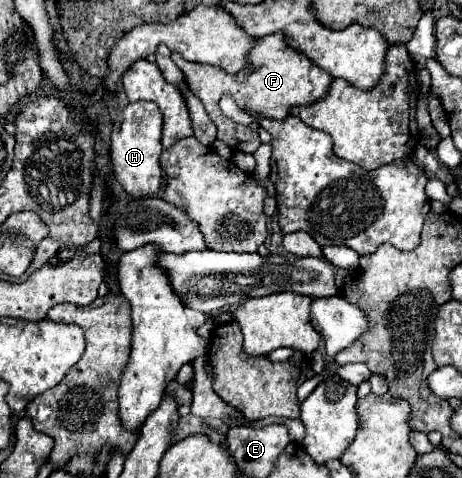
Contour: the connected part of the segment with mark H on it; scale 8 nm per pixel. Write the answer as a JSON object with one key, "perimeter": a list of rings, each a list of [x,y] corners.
{"perimeter":[[[132,102],[116,116],[112,124],[110,138],[110,164],[114,178],[130,196],[152,196],[162,186],[162,168],[160,168],[160,144],[162,134],[162,114],[154,102]]]}

